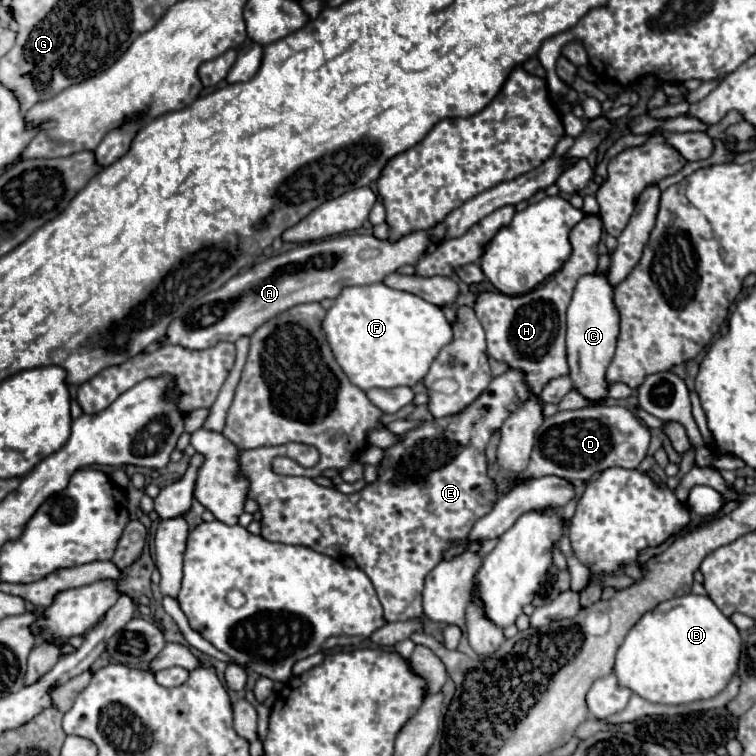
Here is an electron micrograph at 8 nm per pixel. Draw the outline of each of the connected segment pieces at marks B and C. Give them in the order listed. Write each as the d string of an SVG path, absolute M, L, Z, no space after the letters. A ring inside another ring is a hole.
M685 594L661 602L655 610L647 612L625 636L621 648L617 650L615 676L621 688L629 688L641 698L657 704L689 704L705 698L717 696L737 672L737 662L741 654L741 636L733 622L721 614L721 610L711 602L709 596Z
M597 272L585 274L579 278L573 298L571 298L571 304L567 308L567 364L571 370L569 376L573 380L573 388L577 392L581 392L585 398L589 398L591 402L605 398L607 388L609 388L609 386L603 386L603 370L607 370L607 366L615 354L615 342L619 336L619 312L613 302L613 290L615 288L609 282L607 272L605 274L597 274Z

